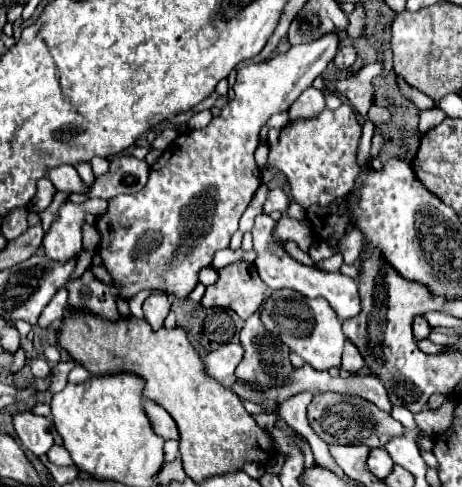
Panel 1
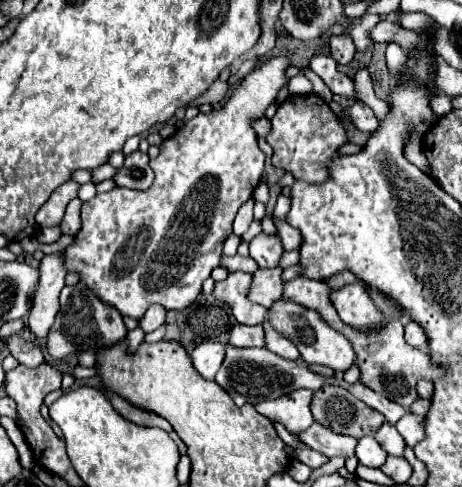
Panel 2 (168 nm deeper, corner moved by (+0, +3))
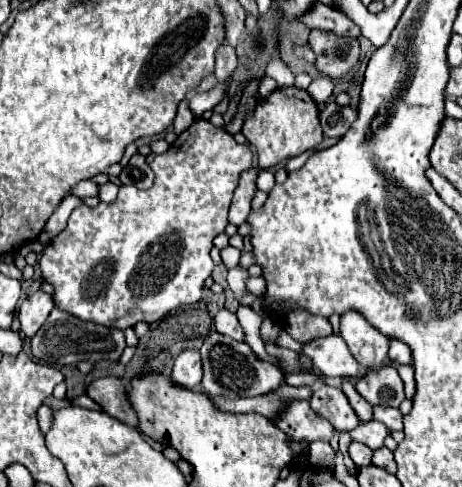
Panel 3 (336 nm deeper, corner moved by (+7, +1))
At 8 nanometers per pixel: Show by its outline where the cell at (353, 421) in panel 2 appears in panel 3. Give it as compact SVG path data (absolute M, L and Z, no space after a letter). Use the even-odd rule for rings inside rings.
M325 383L317 385L313 389L313 399L309 399L309 403L311 409L319 417L327 419L337 431L351 431L361 425L361 419L349 405L345 393L337 387L329 387Z

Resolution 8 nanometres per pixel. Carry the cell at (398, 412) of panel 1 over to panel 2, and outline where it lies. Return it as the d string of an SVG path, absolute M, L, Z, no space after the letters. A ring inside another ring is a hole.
M406 413L404 419L400 419L396 425L394 425L408 447L414 447L418 441L424 439L424 417L418 417L414 413Z

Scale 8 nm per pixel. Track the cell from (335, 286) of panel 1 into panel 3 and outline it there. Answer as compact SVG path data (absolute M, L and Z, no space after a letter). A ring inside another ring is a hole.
M345 311L341 315L339 335L349 345L353 357L363 367L379 367L387 359L389 337L379 333L359 311Z

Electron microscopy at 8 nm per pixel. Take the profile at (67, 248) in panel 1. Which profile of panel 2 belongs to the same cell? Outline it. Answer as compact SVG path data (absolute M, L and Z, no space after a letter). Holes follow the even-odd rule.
M62 253L46 255L40 263L40 283L36 289L36 297L32 299L32 309L28 315L28 327L36 337L46 337L54 317L60 309L58 295L64 287L64 261L60 257Z

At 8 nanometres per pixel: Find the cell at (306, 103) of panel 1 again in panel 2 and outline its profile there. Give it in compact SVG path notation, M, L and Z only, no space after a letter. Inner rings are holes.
M296 75L288 81L288 91L290 95L308 95L312 93L312 85L304 75Z

